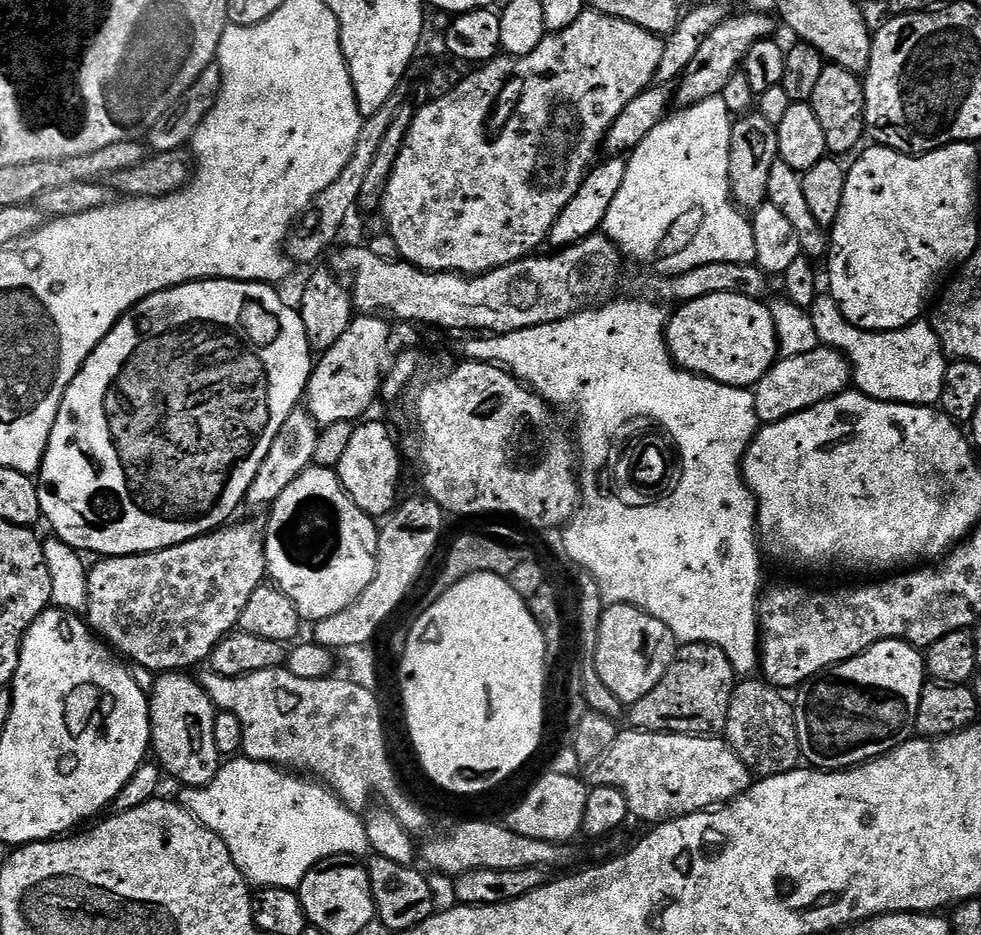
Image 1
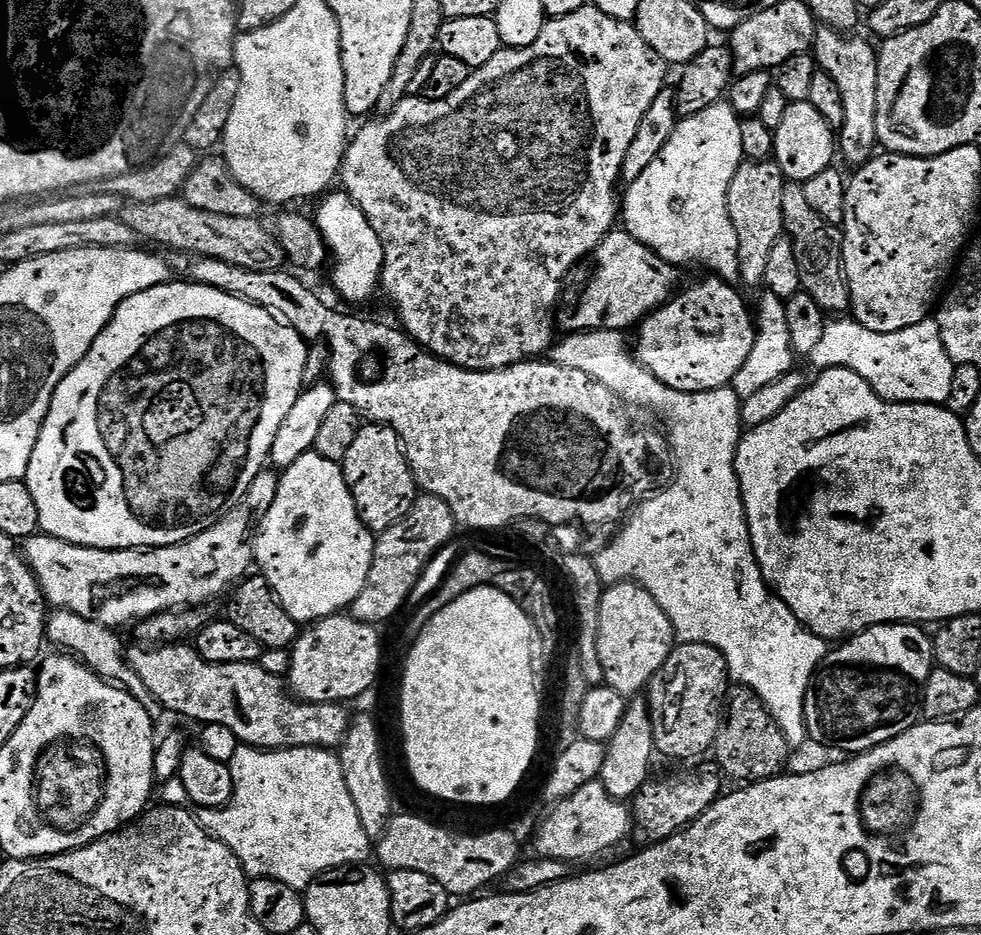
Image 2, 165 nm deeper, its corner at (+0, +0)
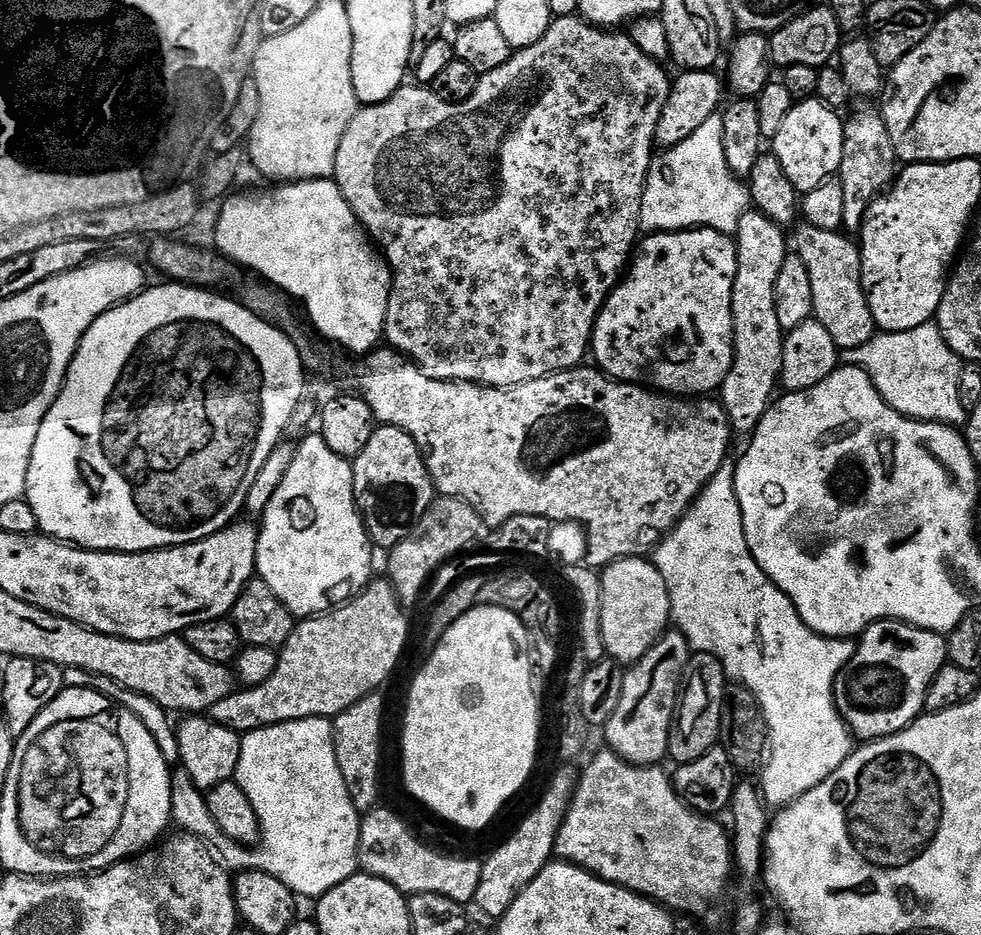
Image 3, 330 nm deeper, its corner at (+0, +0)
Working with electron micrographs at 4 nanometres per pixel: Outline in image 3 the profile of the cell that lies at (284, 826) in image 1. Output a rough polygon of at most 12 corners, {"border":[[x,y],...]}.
{"border":[[329,717],[241,735],[255,846],[172,773],[172,818],[229,873],[297,897],[358,871],[362,819]]}

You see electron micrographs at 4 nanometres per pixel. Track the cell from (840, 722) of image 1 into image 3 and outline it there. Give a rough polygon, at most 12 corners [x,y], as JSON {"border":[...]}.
{"border":[[880,620],[832,687],[857,741],[924,712],[941,633]]}

